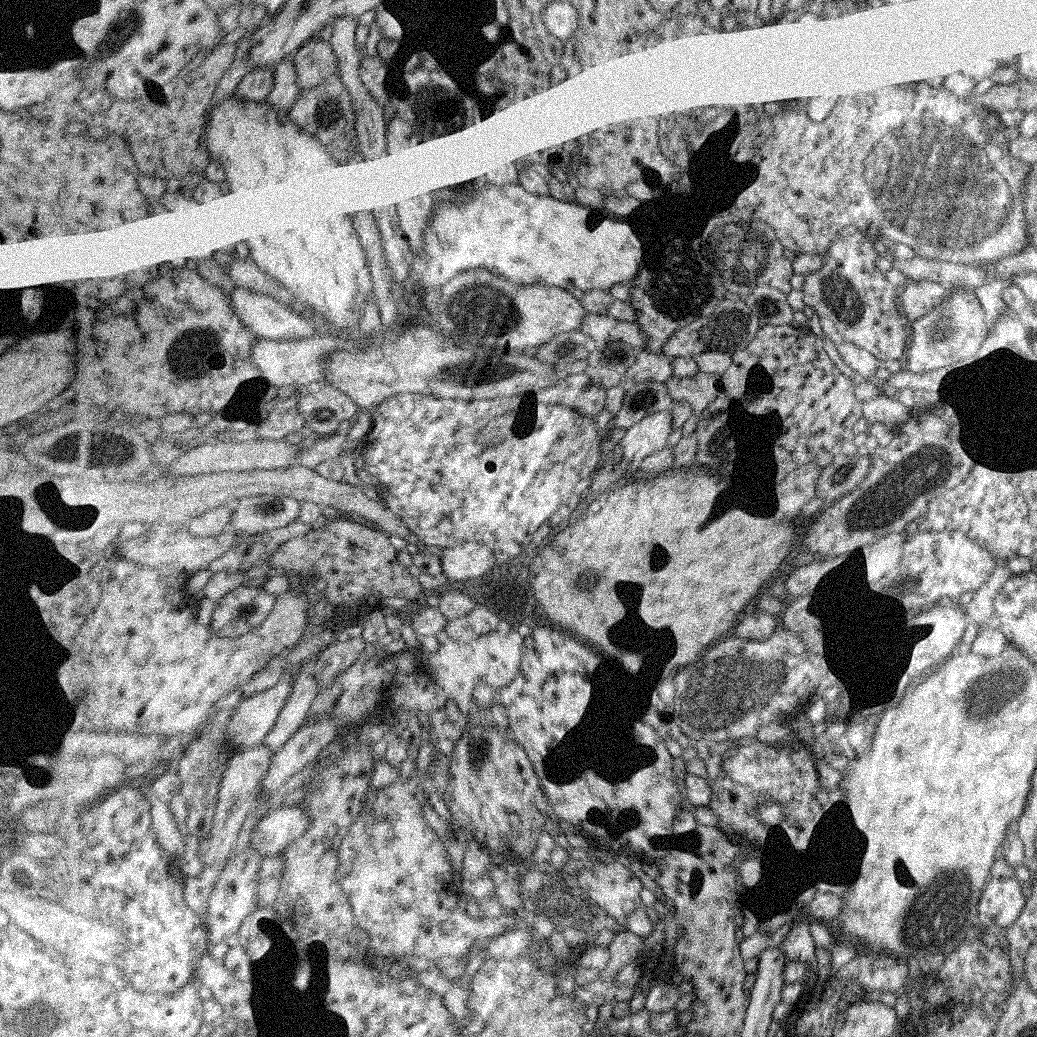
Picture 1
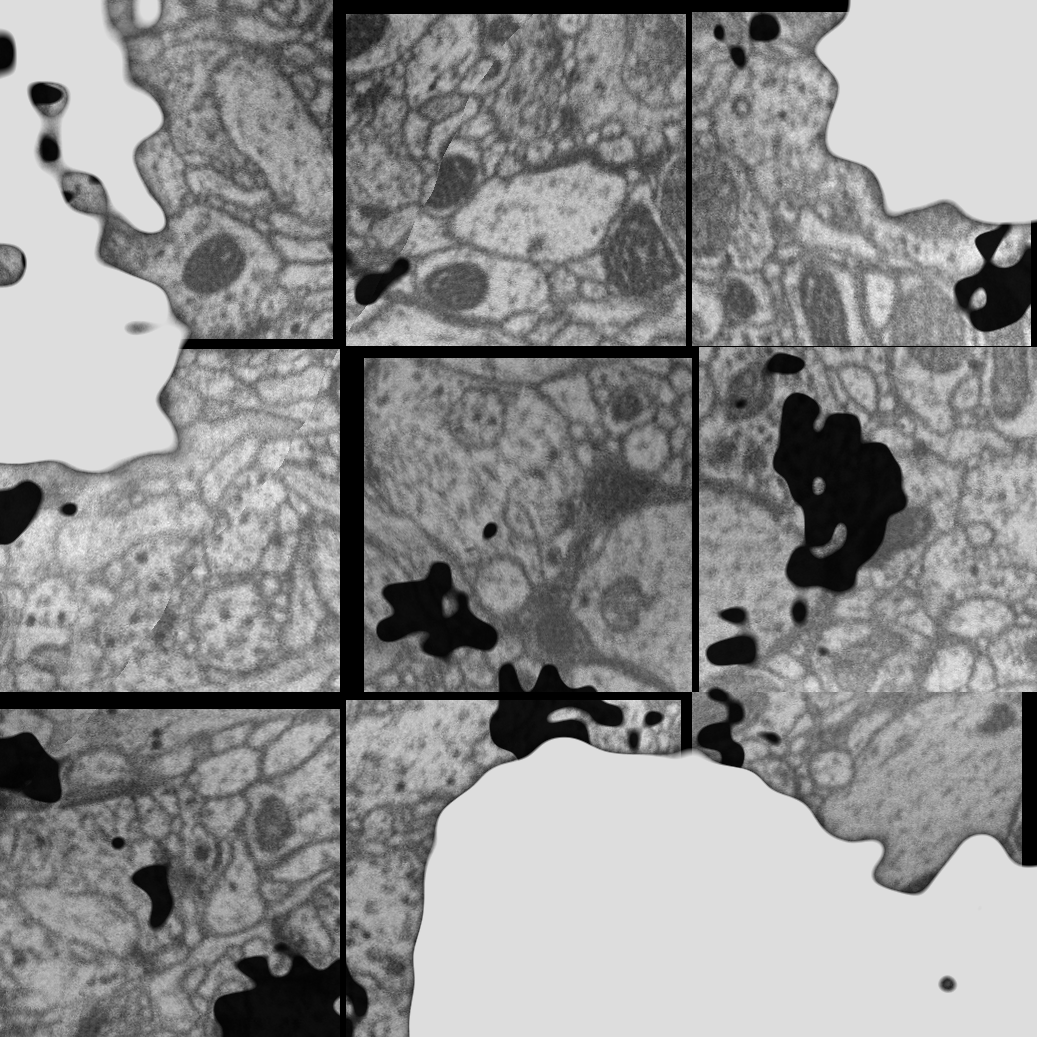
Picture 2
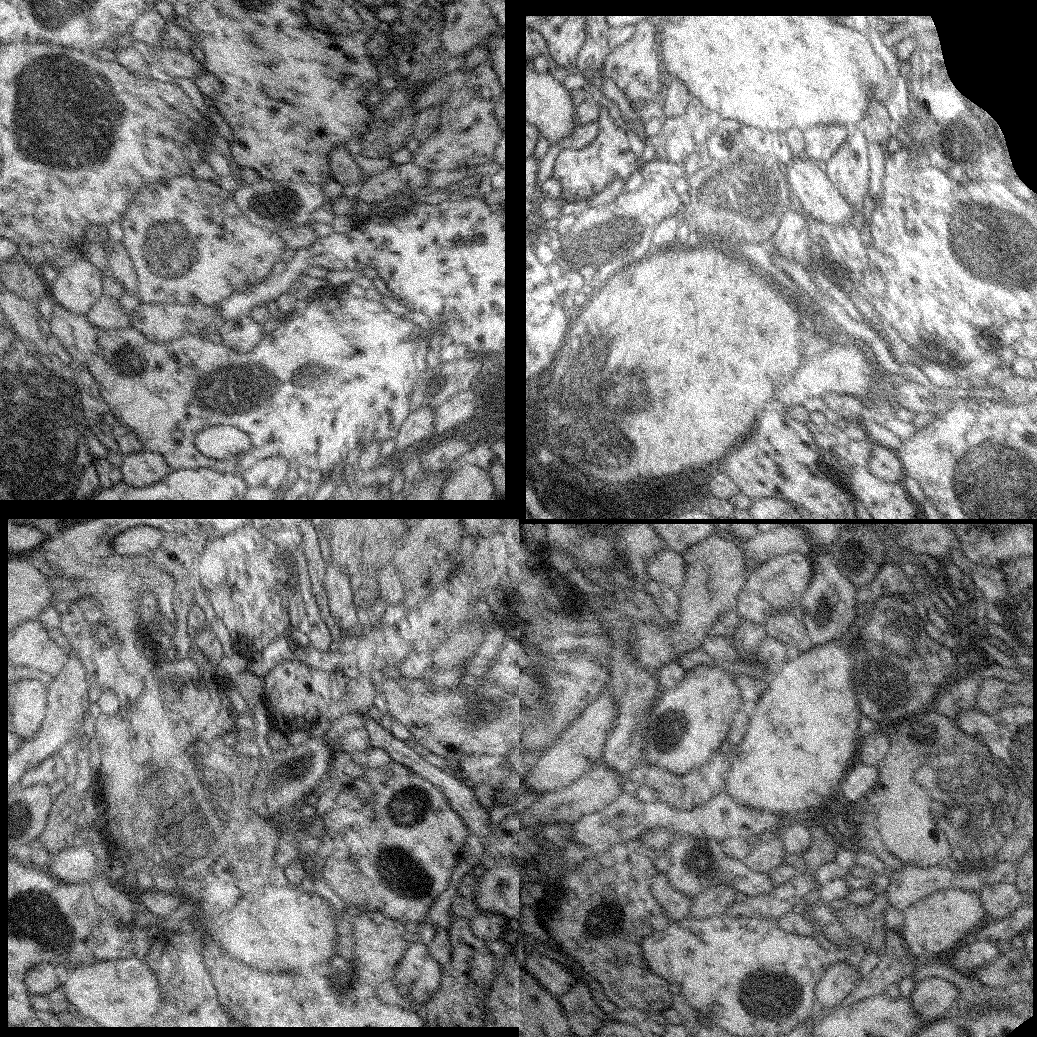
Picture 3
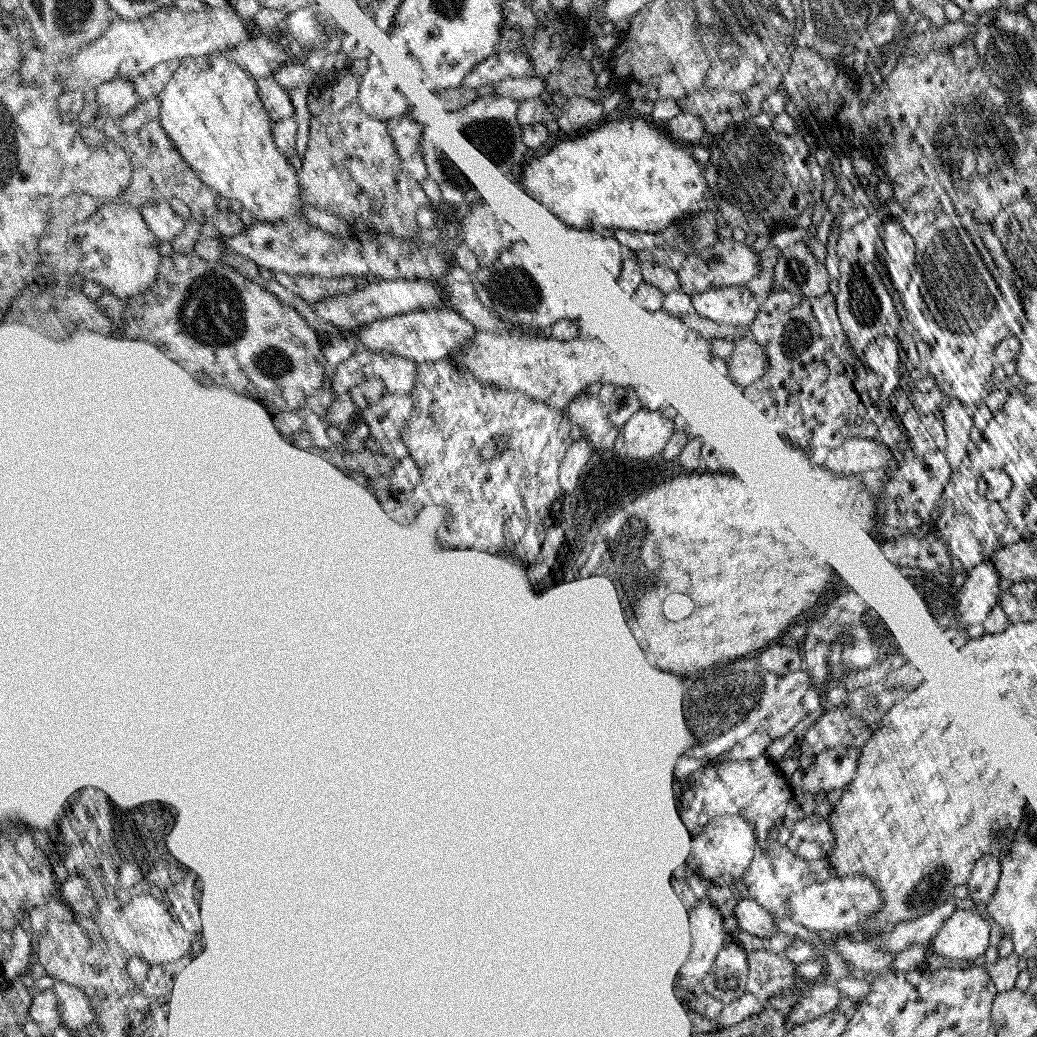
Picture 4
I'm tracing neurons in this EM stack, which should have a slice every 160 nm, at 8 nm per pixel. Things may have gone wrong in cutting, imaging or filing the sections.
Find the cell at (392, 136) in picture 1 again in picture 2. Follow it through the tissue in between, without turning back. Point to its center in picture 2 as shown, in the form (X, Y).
(417, 236)

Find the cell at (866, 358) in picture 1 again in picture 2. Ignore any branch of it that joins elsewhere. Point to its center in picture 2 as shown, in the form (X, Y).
(860, 385)

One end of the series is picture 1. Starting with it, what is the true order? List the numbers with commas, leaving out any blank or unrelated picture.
1, 2, 4, 3

